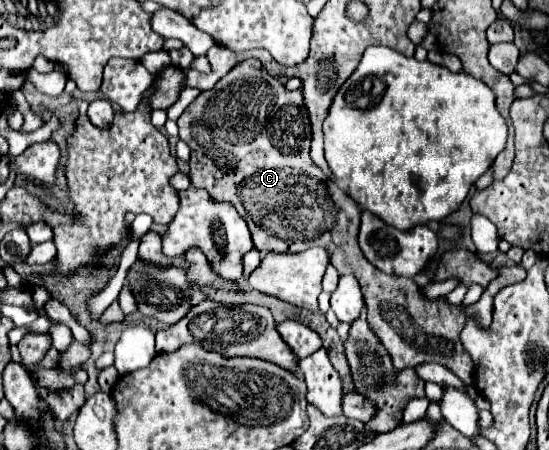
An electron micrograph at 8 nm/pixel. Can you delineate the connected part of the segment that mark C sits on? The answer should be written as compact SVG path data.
M249 60L239 62L239 64L237 64L227 76L223 76L211 90L201 92L201 94L193 100L193 104L189 104L187 110L179 116L177 124L179 124L179 138L181 138L183 142L187 142L189 148L191 148L191 160L189 160L189 166L191 166L191 170L189 170L191 184L193 184L195 188L207 190L209 196L211 196L215 202L229 202L229 204L233 204L235 210L239 212L239 216L243 216L243 220L247 220L247 226L249 226L251 236L253 236L253 244L255 244L255 248L257 248L259 252L291 252L291 254L297 254L297 252L305 252L305 250L309 250L309 248L313 248L313 246L325 248L327 254L331 256L331 264L335 266L335 270L337 270L339 274L353 274L353 276L359 280L359 286L361 286L361 292L363 292L363 300L365 300L365 306L367 306L369 326L371 326L373 334L379 338L381 346L387 348L395 370L417 368L419 364L425 364L425 362L439 362L439 364L451 368L467 386L473 384L471 356L467 356L467 350L463 348L459 334L461 334L461 330L465 328L465 324L467 324L469 318L475 318L481 328L489 328L489 324L491 324L491 314L493 314L493 298L495 298L495 294L497 294L501 288L509 286L509 284L515 284L515 282L519 282L519 280L525 280L526 271L523 270L521 264L511 266L511 268L507 268L507 266L505 266L505 268L499 268L499 276L489 282L489 286L485 288L485 292L483 292L483 296L479 298L479 302L475 302L475 304L471 304L471 306L463 306L463 304L453 306L453 304L449 304L443 296L441 296L441 298L435 298L435 300L429 300L429 298L423 294L423 290L417 286L415 280L411 280L411 278L399 278L399 276L387 276L387 274L383 274L379 268L375 268L375 266L363 256L363 252L361 252L361 248L359 248L359 244L357 244L361 208L337 186L335 180L327 178L327 176L323 174L323 170L319 170L319 166L313 164L313 160L311 160L311 156L309 156L309 150L311 150L311 124L309 124L309 112L307 112L307 106L305 106L303 90L299 88L299 90L295 90L295 92L287 92L287 88L285 88L275 76L267 74L267 72L265 72L261 66L257 66L257 62L253 62L253 60L251 60L251 62L249 62Z

